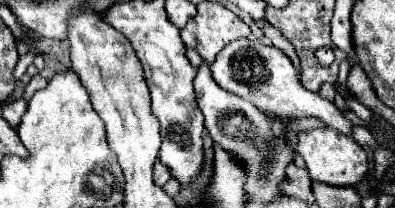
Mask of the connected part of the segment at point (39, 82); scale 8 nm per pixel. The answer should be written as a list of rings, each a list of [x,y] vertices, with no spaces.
[[[41,74],[33,76],[33,78],[31,78],[31,82],[25,86],[23,98],[29,102],[29,100],[31,100],[31,96],[33,96],[33,92],[37,92],[37,90],[41,90],[41,88],[45,88],[45,86],[47,86],[47,80],[45,80]]]

